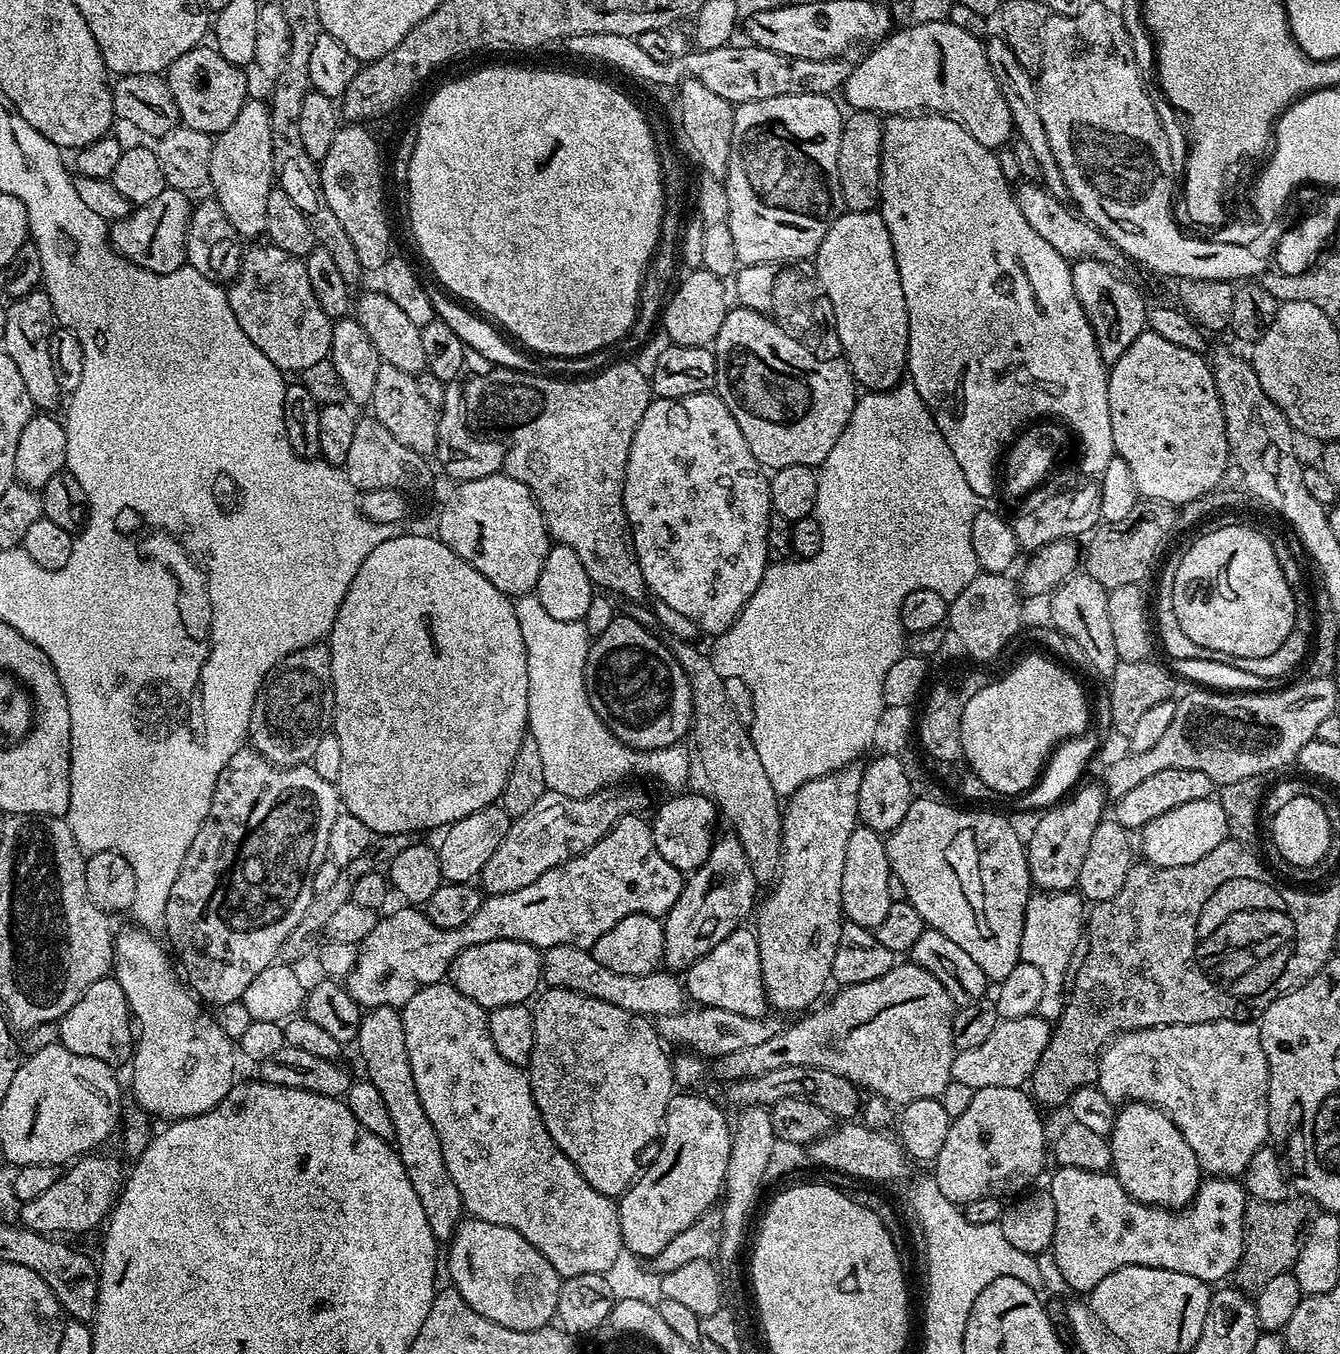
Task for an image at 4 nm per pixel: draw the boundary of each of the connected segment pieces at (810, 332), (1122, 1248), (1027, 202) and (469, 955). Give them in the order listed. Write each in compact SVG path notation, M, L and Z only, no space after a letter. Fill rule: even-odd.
M790 260L777 264L772 275L771 293L762 312L776 324L782 326L795 340L800 340L810 351L823 360L841 357L840 333L830 306L830 298L824 292L815 267L808 260Z
M1057 1167L1056 1173L1052 1176L1052 1184L1050 1191L1054 1200L1055 1213L1057 1214L1057 1226L1054 1230L1050 1253L1057 1260L1058 1268L1061 1270L1063 1277L1068 1283L1069 1289L1073 1293L1081 1292L1087 1294L1091 1292L1094 1286L1098 1286L1098 1282L1102 1282L1102 1278L1106 1278L1106 1274L1114 1274L1114 1270L1125 1268L1126 1266L1150 1266L1151 1268L1161 1268L1162 1270L1174 1270L1178 1274L1190 1274L1194 1278L1205 1282L1213 1282L1212 1280L1220 1280L1216 1282L1224 1282L1224 1280L1235 1273L1238 1262L1244 1253L1244 1209L1246 1207L1246 1193L1243 1183L1236 1178L1208 1178L1201 1183L1196 1197L1193 1198L1191 1204L1187 1208L1179 1210L1169 1210L1166 1208L1157 1208L1151 1204L1143 1204L1135 1200L1115 1178L1115 1175L1108 1172L1091 1172L1090 1170L1078 1170L1077 1168Z
M1017 183L1014 188L1014 195L1018 206L1022 210L1022 218L1026 218L1026 222L1030 222L1033 230L1046 242L1050 242L1050 246L1054 246L1054 250L1058 250L1058 254L1062 254L1065 260L1075 262L1080 257L1092 257L1111 266L1118 265L1119 260L1122 260L1122 253L1117 244L1108 240L1091 221L1084 219L1071 207L1068 209L1064 205L1065 201L1059 196L1050 194L1043 183Z
M495 940L462 950L462 954L458 954L448 967L447 979L455 988L462 990L466 998L474 998L478 1006L491 1010L511 1004L524 1004L528 999L531 1001L541 987L543 974L541 949L521 940Z

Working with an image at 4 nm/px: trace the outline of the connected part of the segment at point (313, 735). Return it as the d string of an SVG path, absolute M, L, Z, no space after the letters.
M317 642L308 648L291 652L272 669L271 676L265 680L256 696L252 721L248 727L251 747L277 766L307 765L318 747L318 742L333 727L335 706L327 643Z

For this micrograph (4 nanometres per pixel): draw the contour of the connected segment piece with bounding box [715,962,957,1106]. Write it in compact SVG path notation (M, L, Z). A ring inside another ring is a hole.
M896 962L882 978L850 984L839 991L825 1008L817 1007L801 1015L790 1028L783 1027L781 1032L774 1034L770 1042L746 1046L746 1050L734 1050L734 1054L719 1057L715 1061L717 1074L727 1082L735 1082L786 1066L825 1068L836 1076L845 1076L861 1089L869 1088L872 1094L892 1106L903 1106L918 1098L939 1098L952 1081L952 1063L957 1053L952 1041L954 1005L942 982L938 982L934 974L922 970L922 966Z

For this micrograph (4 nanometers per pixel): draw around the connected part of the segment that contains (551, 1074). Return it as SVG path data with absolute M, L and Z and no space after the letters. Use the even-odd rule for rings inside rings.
M548 988L541 991L535 1001L532 1013L532 1029L534 1030L534 1046L532 1047L532 1059L530 1061L532 1093L550 1138L554 1138L558 1150L562 1150L562 1154L566 1154L566 1158L570 1158L570 1162L574 1162L574 1166L582 1174L582 1178L586 1178L586 1182L590 1182L590 1186L594 1186L594 1190L613 1198L623 1196L632 1187L642 1171L640 1155L647 1150L648 1143L652 1139L655 1141L661 1135L664 1116L668 1113L668 1103L672 1101L674 1095L672 1062L669 1053L664 1053L665 1045L662 1043L659 1034L656 1033L655 1023L649 1017L638 1015L637 1012L627 1012L622 1010L622 1006L614 1006L610 1002L604 1002L569 988Z

